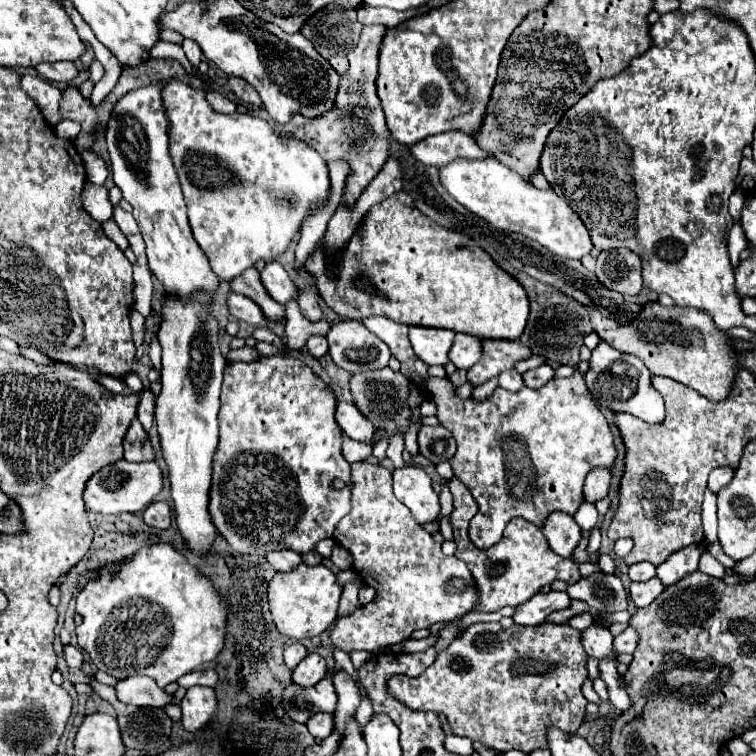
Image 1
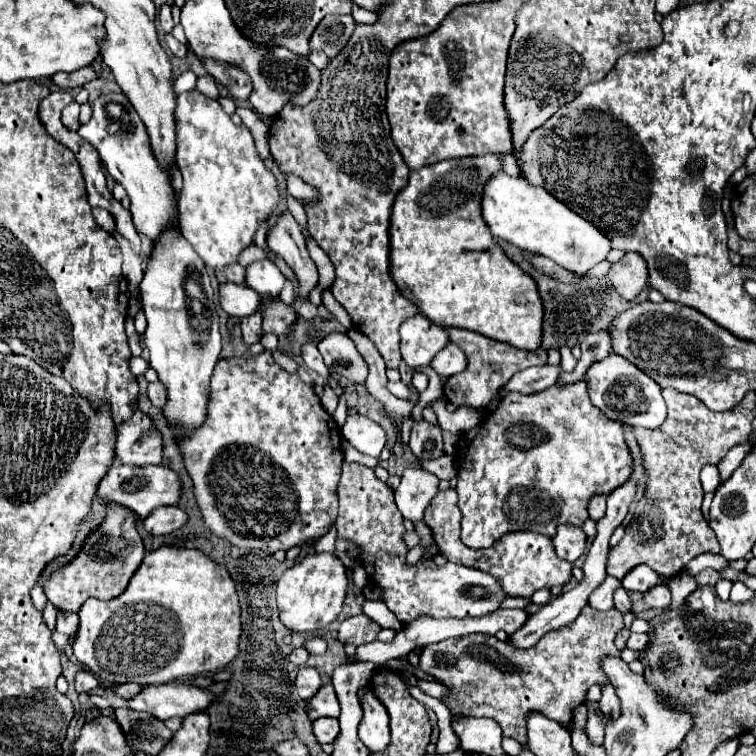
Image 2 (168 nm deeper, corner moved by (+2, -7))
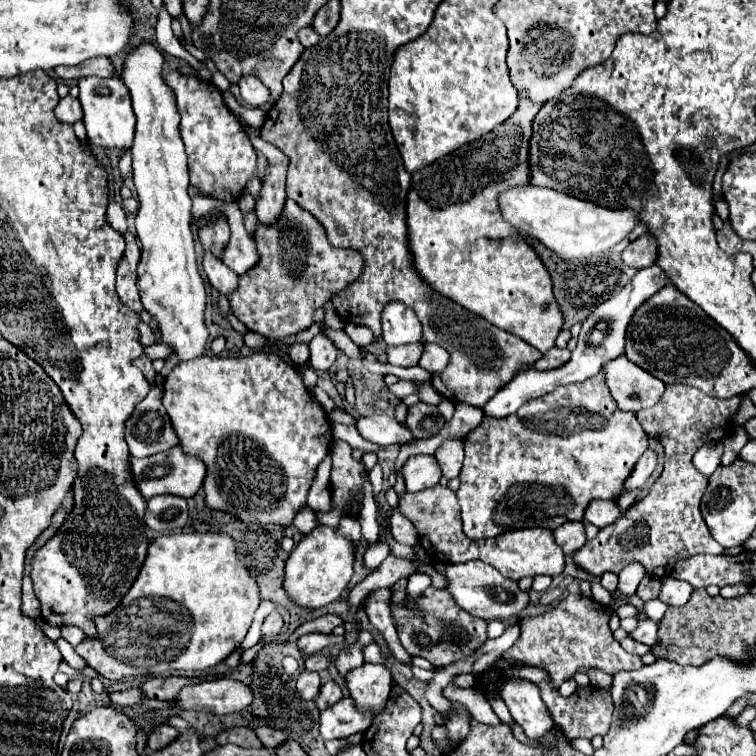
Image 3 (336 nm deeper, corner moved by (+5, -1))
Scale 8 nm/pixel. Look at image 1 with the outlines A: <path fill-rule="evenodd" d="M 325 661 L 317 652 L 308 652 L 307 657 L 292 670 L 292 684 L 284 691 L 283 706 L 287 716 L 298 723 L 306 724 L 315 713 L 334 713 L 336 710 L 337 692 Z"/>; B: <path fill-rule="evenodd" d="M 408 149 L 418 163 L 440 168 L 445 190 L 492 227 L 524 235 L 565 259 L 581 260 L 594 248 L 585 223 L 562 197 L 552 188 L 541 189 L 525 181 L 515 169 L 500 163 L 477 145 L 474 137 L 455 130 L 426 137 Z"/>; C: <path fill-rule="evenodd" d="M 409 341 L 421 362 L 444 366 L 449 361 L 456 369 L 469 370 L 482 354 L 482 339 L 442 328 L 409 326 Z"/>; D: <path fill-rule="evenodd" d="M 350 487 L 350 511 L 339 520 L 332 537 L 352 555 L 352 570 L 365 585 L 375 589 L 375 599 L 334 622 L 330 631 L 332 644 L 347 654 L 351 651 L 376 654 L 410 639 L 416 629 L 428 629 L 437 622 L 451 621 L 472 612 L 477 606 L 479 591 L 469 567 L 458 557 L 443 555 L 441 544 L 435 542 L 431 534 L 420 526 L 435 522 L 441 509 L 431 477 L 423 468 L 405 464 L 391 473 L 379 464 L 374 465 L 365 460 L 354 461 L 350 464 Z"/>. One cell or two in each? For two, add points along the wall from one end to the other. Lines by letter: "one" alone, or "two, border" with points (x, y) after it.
A: two, border (329, 675), (324, 676), (311, 686), (301, 686), (294, 682), (292, 683)
B: two, border (489, 156), (480, 159), (457, 158), (440, 168)
C: two, border (456, 332), (447, 354), (449, 360)
D: two, border (392, 473), (391, 485), (394, 495), (420, 524)

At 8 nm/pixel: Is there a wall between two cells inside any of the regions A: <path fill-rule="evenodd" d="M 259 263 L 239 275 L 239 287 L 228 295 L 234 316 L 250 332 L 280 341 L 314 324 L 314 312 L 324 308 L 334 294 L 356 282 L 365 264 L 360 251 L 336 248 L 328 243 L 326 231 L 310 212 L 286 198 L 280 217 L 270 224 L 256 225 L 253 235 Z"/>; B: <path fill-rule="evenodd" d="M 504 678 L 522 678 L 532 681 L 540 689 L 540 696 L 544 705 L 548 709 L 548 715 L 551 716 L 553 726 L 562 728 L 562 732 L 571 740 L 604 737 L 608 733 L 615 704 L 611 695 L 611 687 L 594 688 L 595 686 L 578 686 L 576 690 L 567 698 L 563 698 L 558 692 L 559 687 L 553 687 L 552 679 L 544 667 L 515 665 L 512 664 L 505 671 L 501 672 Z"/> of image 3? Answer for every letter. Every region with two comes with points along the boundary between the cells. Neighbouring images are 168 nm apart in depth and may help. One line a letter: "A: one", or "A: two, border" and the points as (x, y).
A: one
B: one

